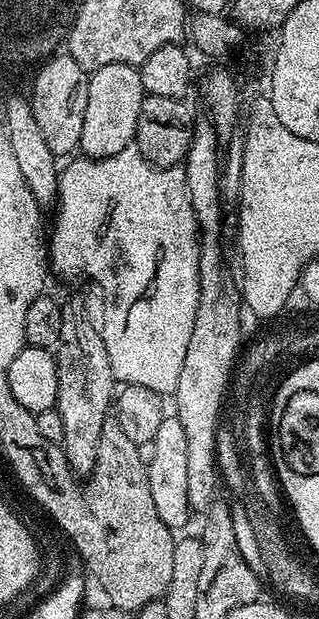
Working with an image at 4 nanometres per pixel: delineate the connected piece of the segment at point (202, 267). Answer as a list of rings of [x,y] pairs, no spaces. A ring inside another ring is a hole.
[[[202,117],[194,124],[194,136],[190,151],[184,160],[186,188],[194,216],[198,221],[198,284],[200,305],[196,309],[196,321],[192,338],[188,341],[188,353],[184,353],[184,365],[180,365],[180,381],[172,393],[173,410],[184,428],[188,445],[188,501],[194,513],[205,513],[219,494],[220,466],[217,463],[218,443],[213,440],[214,411],[222,392],[224,369],[230,359],[243,350],[242,315],[244,307],[237,290],[230,288],[226,280],[226,267],[222,264],[222,235],[224,236],[224,204],[220,198],[220,136],[214,132],[209,118]]]

